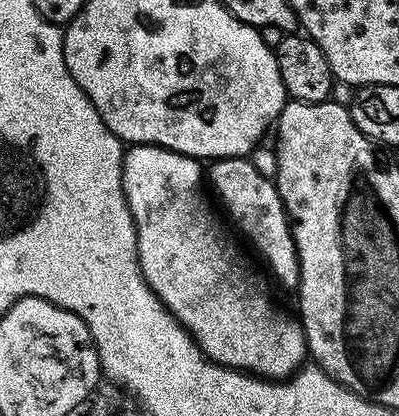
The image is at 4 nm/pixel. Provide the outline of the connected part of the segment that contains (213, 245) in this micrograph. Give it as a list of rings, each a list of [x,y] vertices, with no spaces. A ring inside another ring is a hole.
[[[130,145],[125,150],[122,158],[122,190],[126,196],[126,205],[130,208],[130,214],[134,220],[134,234],[136,235],[136,247],[138,248],[138,266],[142,272],[142,277],[146,280],[146,285],[162,301],[162,305],[167,311],[178,320],[178,324],[186,328],[187,333],[193,337],[194,342],[200,347],[200,351],[209,361],[215,361],[217,365],[226,365],[230,369],[241,369],[252,373],[256,377],[267,379],[285,379],[293,377],[299,369],[303,368],[307,360],[308,350],[306,348],[306,332],[302,330],[301,324],[293,316],[289,317],[282,309],[274,306],[274,301],[270,298],[270,293],[266,290],[266,285],[242,262],[242,257],[238,254],[238,249],[226,238],[226,233],[222,230],[222,225],[218,222],[216,214],[210,210],[210,205],[206,202],[206,197],[202,194],[204,189],[204,169],[201,169],[199,162],[192,157],[185,157],[183,153],[177,153],[171,149],[163,149],[161,145]]]

